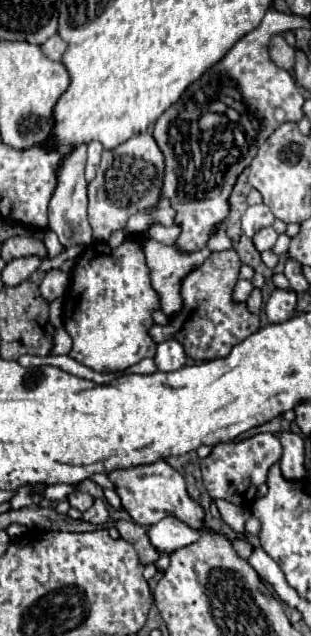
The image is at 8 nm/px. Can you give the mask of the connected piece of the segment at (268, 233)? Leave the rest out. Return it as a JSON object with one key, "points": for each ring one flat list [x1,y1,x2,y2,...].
{"points":[[264,227,264,229,260,229,260,231,252,237,252,241,254,241,254,247,262,253,262,251,274,247,276,237,278,237,278,235,276,235,276,231,274,231,272,227]]}

